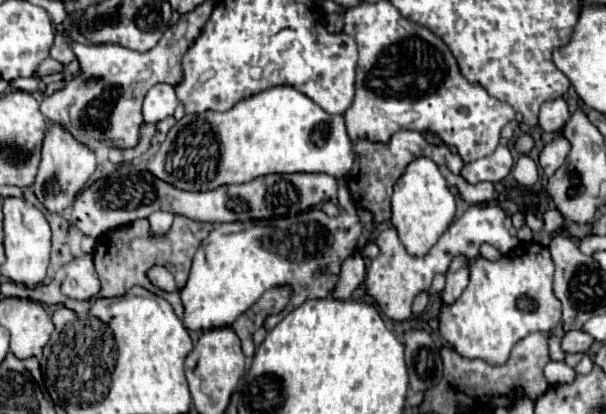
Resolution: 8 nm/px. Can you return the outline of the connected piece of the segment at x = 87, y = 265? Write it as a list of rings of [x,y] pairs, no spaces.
[[[83,254],[75,260],[71,260],[65,266],[65,282],[61,286],[63,294],[73,300],[91,300],[99,294],[101,284],[93,268],[93,258],[89,254]]]

